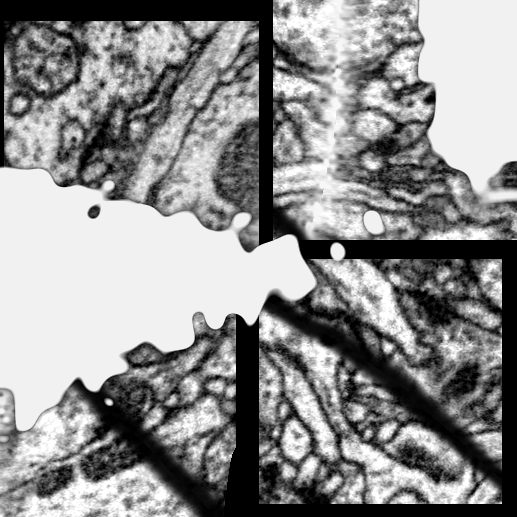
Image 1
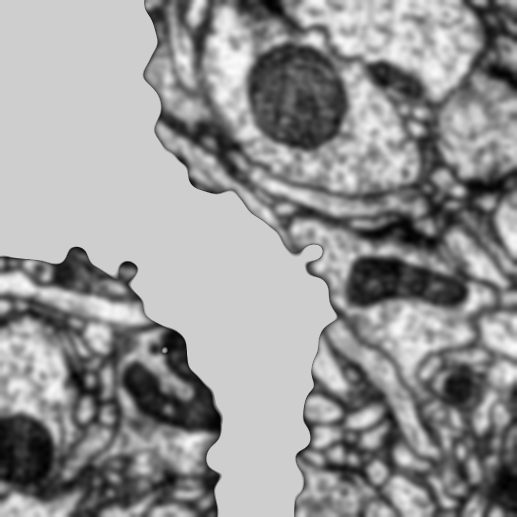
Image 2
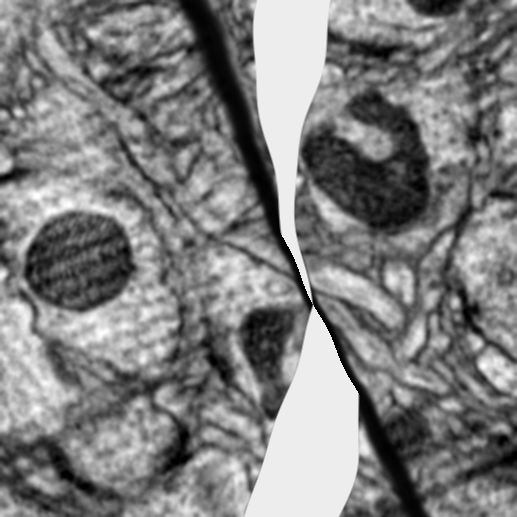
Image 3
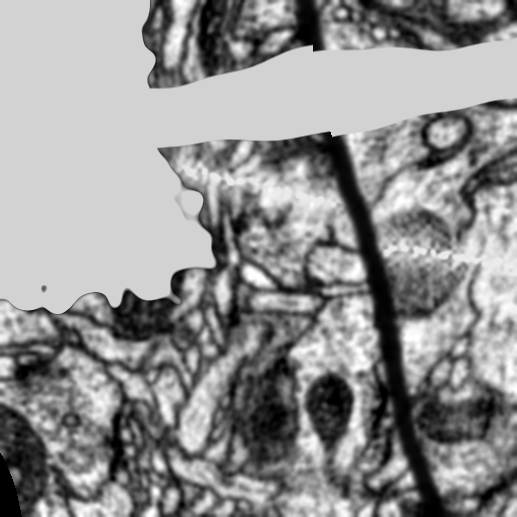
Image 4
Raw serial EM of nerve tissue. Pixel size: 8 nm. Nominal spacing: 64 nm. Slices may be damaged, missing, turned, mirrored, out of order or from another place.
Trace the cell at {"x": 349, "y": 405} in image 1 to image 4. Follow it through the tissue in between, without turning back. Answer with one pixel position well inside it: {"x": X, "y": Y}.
{"x": 188, "y": 155}

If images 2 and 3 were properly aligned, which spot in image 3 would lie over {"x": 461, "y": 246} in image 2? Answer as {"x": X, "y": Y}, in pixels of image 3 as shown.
{"x": 233, "y": 415}

